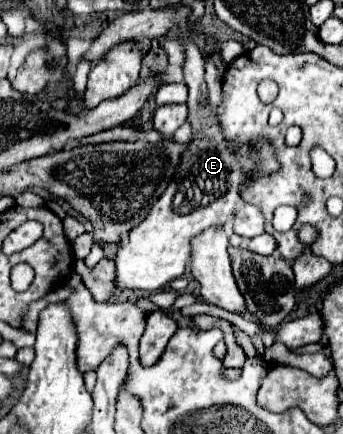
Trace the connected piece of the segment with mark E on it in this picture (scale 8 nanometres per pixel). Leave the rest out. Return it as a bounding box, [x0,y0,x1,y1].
[116,38,280,292]

